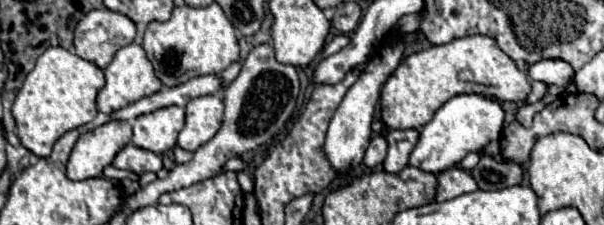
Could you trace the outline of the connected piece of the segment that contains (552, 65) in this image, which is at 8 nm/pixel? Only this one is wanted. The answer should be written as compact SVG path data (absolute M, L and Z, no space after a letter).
M541 59L533 65L529 65L529 77L535 81L543 81L547 85L563 87L565 93L575 93L575 81L573 81L573 67L561 59Z

